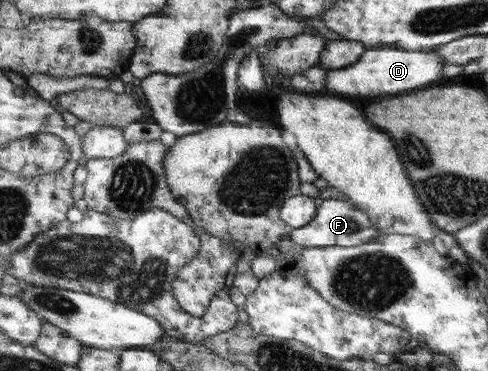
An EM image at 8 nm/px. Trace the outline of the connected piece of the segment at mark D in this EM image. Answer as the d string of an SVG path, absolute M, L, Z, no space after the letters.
M393 45L368 48L360 59L351 66L333 69L328 72L325 88L329 92L339 94L359 94L359 96L391 96L401 95L431 86L441 80L441 68L446 62L434 51L401 50Z

